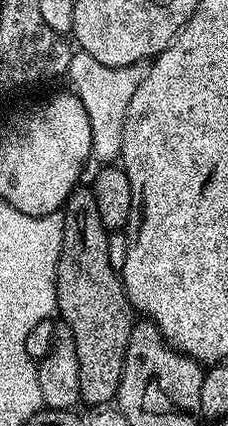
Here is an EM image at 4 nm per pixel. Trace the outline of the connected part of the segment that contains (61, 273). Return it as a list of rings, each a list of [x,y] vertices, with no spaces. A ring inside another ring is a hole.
[[[80,185],[72,191],[61,208],[63,217],[63,240],[57,261],[55,292],[57,293],[58,318],[73,333],[77,345],[78,365],[81,369],[81,400],[86,403],[107,405],[119,394],[121,369],[125,365],[125,349],[129,345],[129,333],[133,322],[133,308],[123,288],[120,272],[109,265],[109,233],[101,225],[101,212],[97,209],[97,197],[90,186]]]

